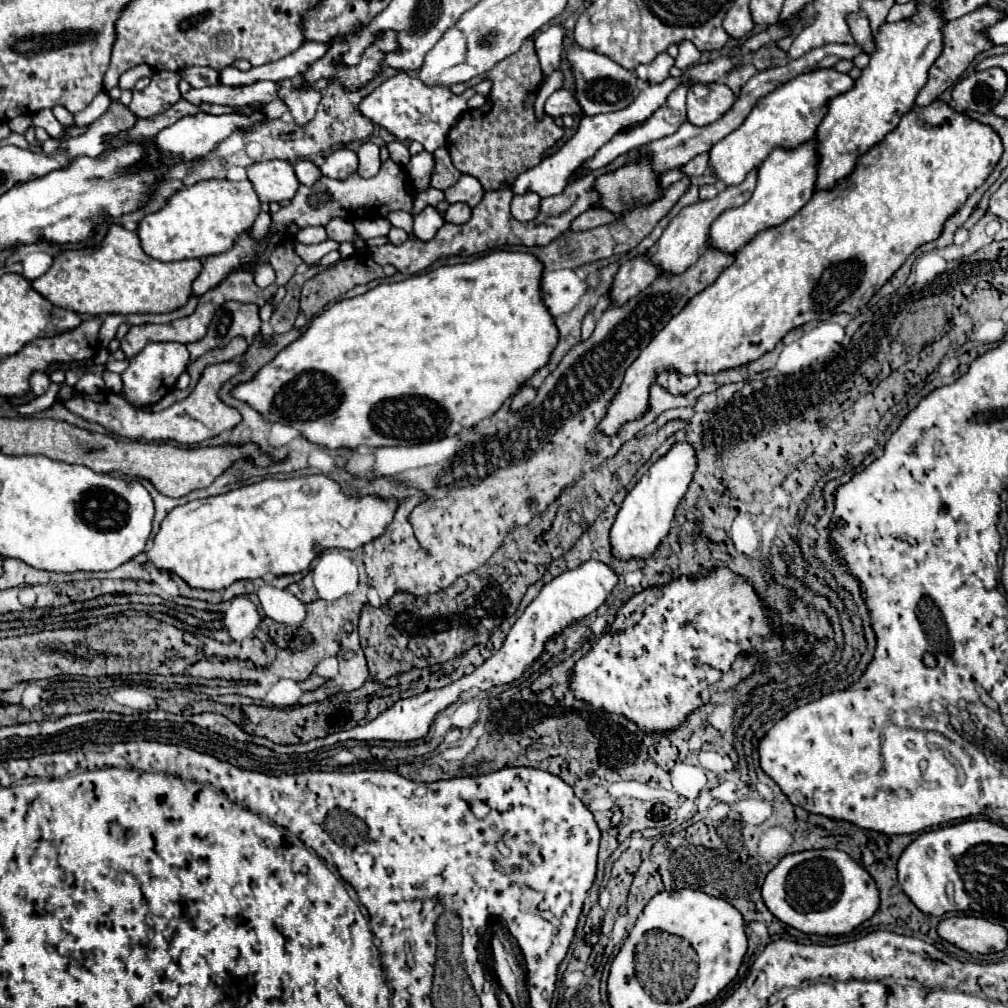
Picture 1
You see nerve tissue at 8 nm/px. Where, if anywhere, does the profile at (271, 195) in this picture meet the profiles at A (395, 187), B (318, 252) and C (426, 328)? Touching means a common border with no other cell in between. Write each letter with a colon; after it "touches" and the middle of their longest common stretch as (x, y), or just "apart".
A: touches (295, 193)
B: apart
C: apart

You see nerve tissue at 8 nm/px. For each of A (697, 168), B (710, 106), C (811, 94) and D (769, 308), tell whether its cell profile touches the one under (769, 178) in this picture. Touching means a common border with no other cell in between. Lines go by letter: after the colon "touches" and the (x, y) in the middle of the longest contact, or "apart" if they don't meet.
A: apart
B: apart
C: touches (784, 149)
D: touches (776, 225)

